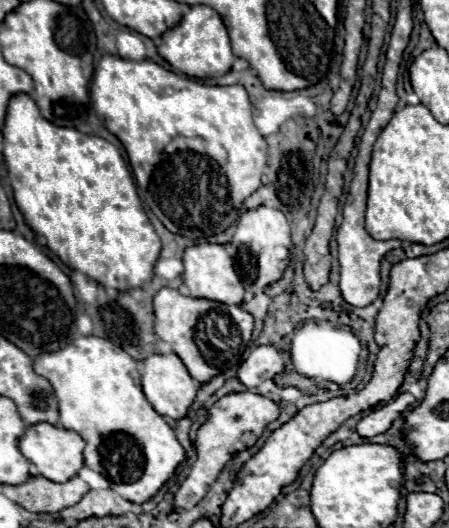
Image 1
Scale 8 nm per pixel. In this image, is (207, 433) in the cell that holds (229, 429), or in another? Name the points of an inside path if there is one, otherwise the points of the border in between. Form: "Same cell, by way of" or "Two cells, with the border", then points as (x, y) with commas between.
Same cell, by way of (218, 430)

